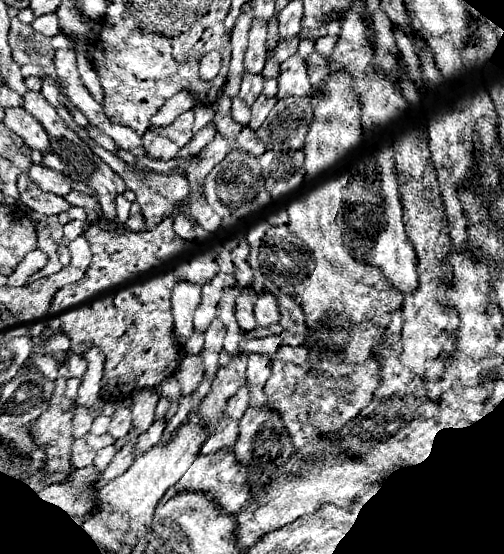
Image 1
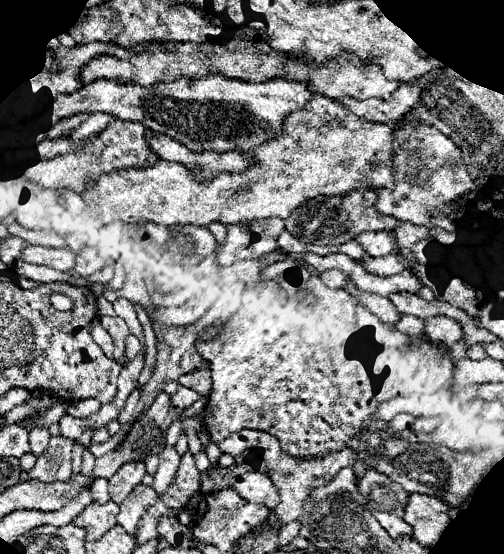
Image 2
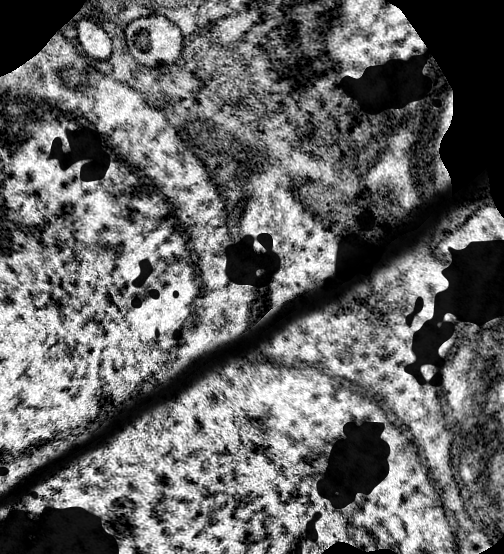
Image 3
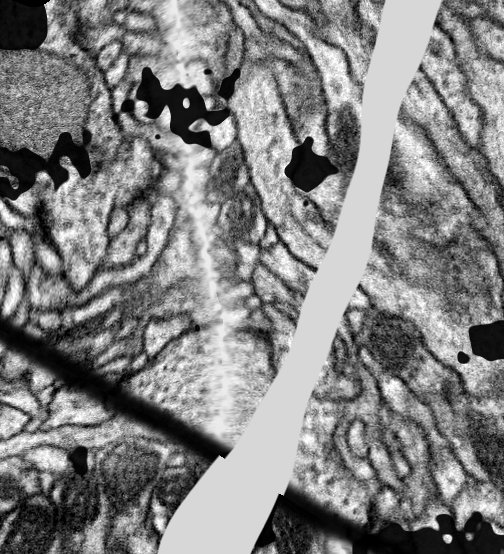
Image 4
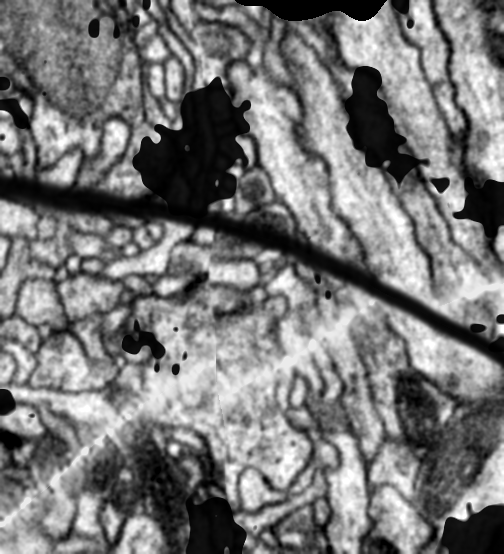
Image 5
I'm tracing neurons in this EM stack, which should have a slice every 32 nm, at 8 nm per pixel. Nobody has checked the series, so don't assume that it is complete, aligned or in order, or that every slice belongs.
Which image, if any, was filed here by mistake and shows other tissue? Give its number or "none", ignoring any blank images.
3

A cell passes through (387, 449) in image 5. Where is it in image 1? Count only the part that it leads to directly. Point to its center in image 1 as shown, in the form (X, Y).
(216, 473)

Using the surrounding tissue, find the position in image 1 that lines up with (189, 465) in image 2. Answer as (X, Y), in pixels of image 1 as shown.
(61, 206)

